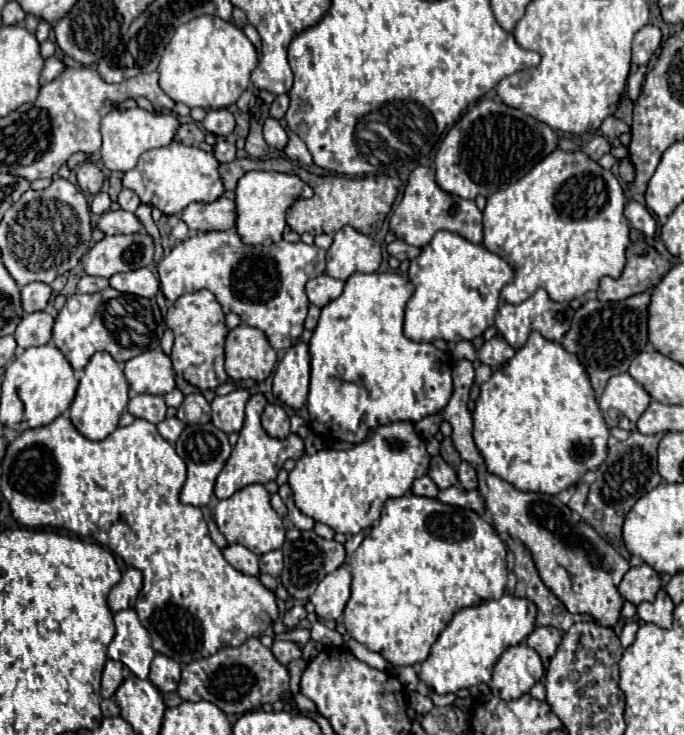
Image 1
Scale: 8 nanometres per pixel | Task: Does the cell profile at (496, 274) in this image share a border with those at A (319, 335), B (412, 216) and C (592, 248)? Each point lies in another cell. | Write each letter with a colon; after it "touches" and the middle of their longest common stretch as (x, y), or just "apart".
A: touches (404, 312)
B: touches (454, 233)
C: touches (506, 261)

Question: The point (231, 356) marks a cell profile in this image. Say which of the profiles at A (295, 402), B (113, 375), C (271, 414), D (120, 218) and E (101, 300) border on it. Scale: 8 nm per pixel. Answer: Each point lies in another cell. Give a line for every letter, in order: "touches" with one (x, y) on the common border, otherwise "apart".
A: touches (275, 364)
B: apart
C: apart
D: apart
E: apart

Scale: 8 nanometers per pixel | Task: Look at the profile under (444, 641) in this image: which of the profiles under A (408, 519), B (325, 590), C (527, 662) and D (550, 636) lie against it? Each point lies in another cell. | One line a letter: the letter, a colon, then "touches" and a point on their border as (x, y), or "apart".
A: touches (452, 618)
B: apart
C: touches (500, 657)
D: touches (529, 633)

